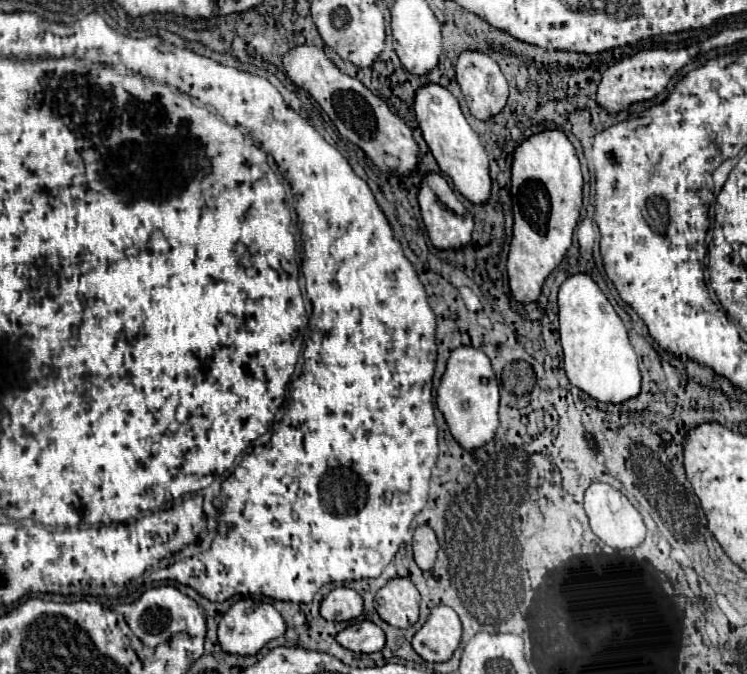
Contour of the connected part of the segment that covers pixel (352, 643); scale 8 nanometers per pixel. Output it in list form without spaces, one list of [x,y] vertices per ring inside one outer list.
[[[361,620],[341,630],[337,634],[337,642],[351,652],[371,654],[371,652],[379,652],[385,646],[385,632],[377,624],[369,620]]]

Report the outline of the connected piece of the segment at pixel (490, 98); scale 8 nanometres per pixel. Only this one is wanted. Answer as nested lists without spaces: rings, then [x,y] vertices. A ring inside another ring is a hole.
[[[465,50],[459,54],[457,64],[455,64],[455,72],[457,72],[457,82],[461,86],[463,98],[469,106],[469,112],[479,118],[479,120],[489,120],[491,116],[495,116],[497,112],[503,110],[507,96],[509,96],[509,88],[507,88],[507,80],[499,68],[499,64],[485,52],[479,50]]]

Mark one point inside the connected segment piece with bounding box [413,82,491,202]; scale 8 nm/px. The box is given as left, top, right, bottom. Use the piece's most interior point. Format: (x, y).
(458, 151)

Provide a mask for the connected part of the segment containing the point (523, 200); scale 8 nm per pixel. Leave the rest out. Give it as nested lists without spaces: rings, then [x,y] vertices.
[[[543,130],[527,140],[523,140],[513,154],[513,168],[511,168],[511,200],[513,200],[513,238],[507,256],[507,274],[509,286],[513,296],[519,302],[535,302],[541,294],[541,286],[545,278],[561,264],[567,248],[571,246],[571,236],[577,226],[579,210],[581,210],[581,190],[583,190],[583,176],[581,164],[577,158],[577,150],[561,130]]]

